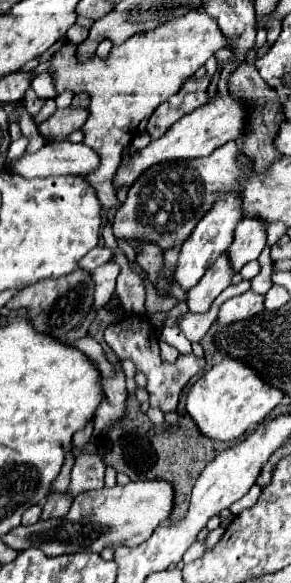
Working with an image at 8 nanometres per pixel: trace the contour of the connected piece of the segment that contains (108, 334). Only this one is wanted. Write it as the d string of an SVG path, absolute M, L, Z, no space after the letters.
M126 316L114 324L110 324L104 332L104 340L108 342L108 346L114 350L114 354L118 358L128 358L134 362L134 366L146 374L148 378L148 386L146 390L150 392L150 406L158 408L162 412L176 412L178 408L178 400L180 400L180 392L182 388L190 382L190 378L194 378L196 374L200 374L206 366L204 358L196 358L194 354L188 356L178 356L176 364L168 364L160 360L160 348L158 348L158 338L148 322L146 316Z

